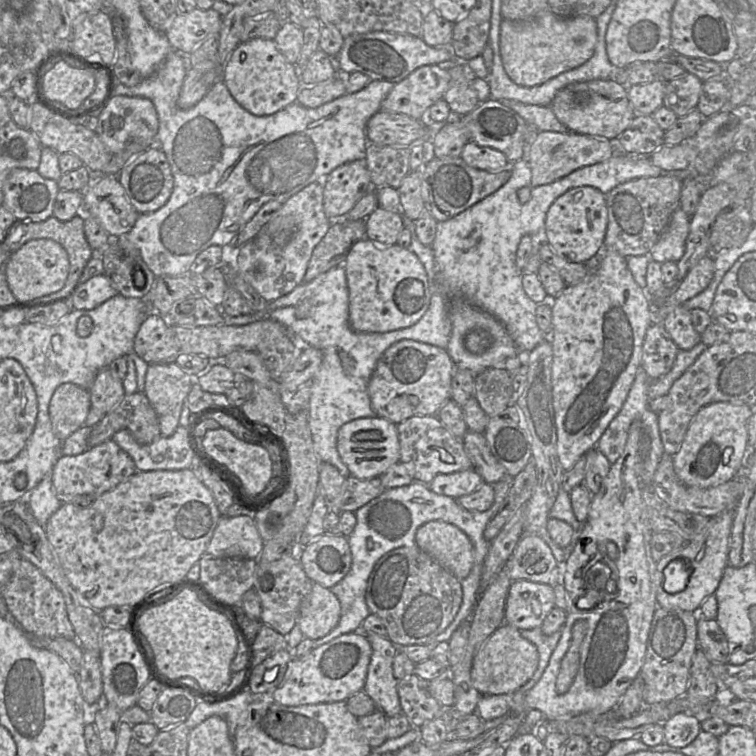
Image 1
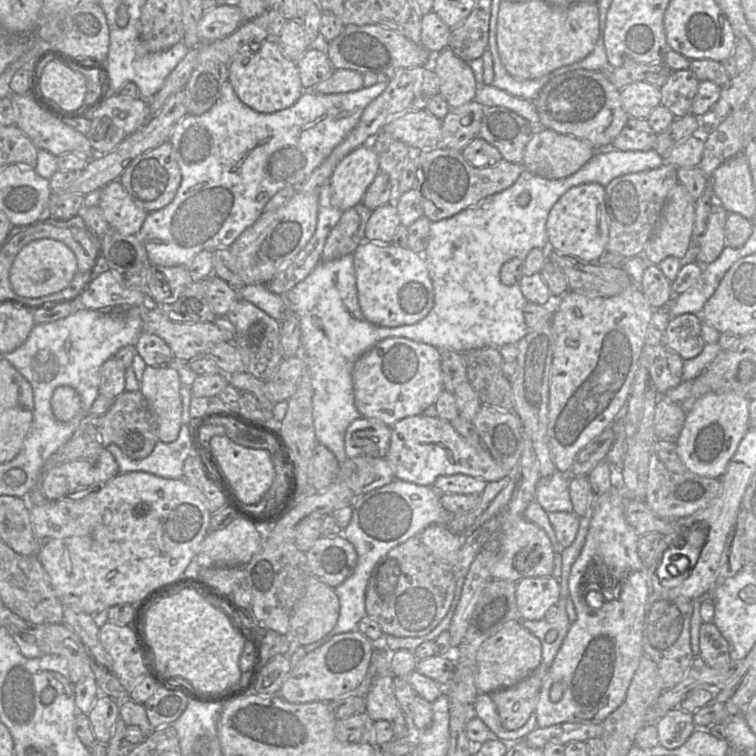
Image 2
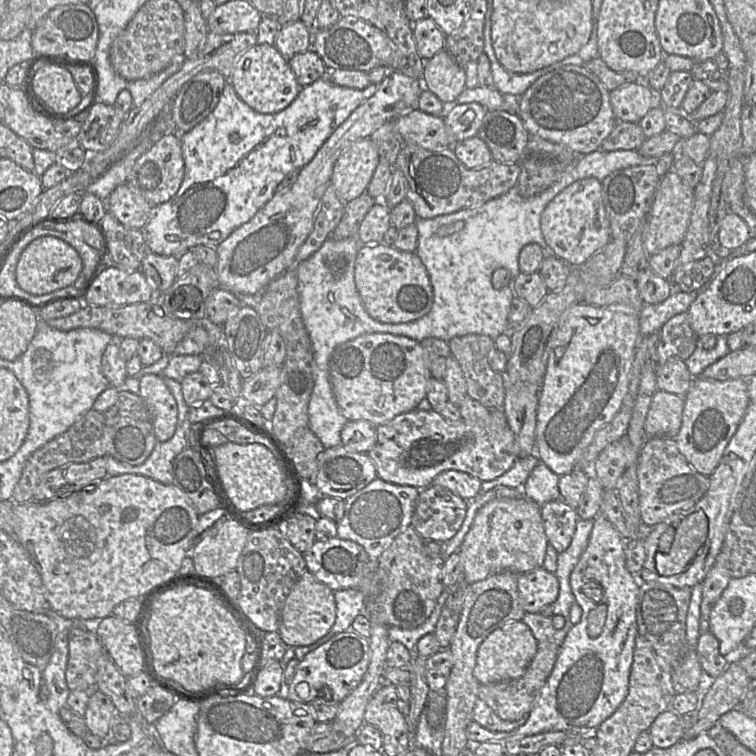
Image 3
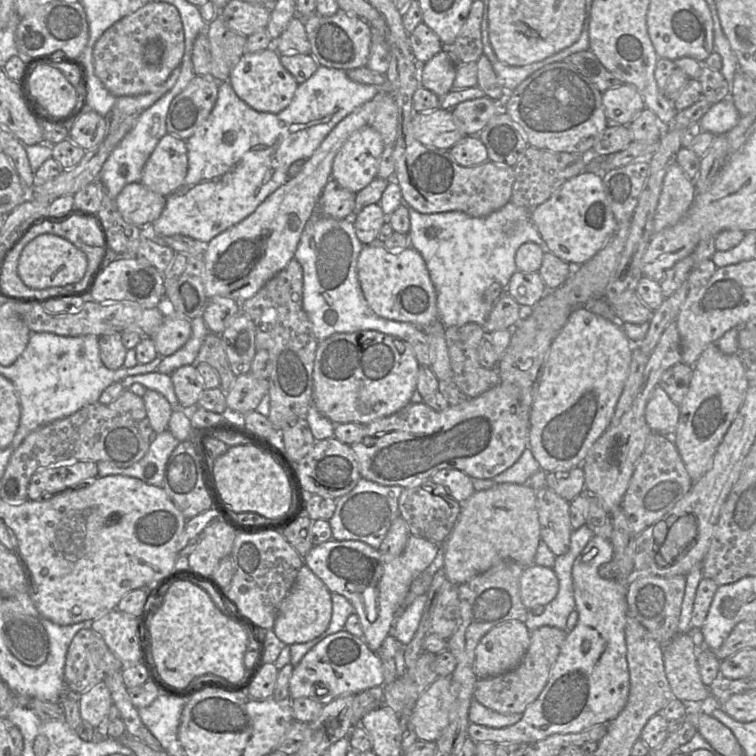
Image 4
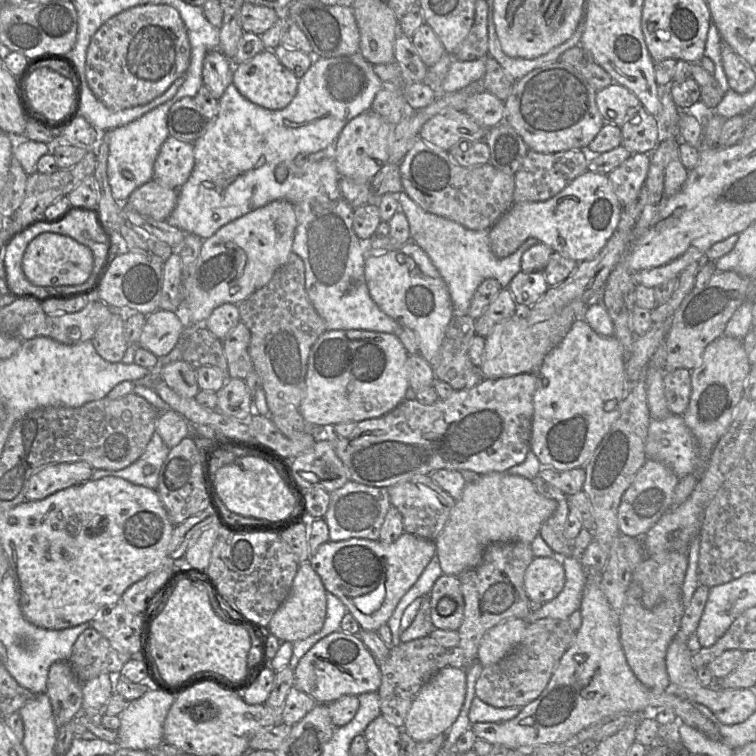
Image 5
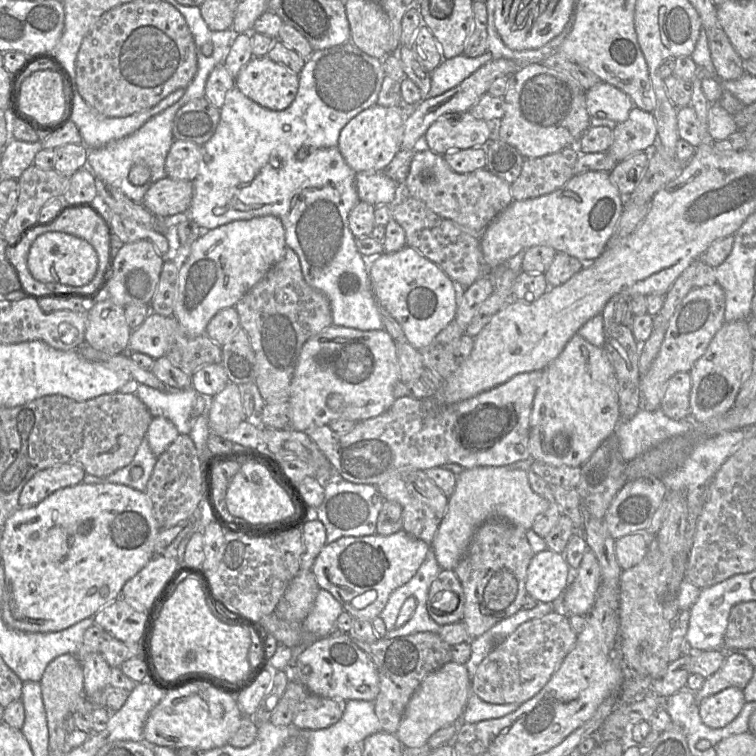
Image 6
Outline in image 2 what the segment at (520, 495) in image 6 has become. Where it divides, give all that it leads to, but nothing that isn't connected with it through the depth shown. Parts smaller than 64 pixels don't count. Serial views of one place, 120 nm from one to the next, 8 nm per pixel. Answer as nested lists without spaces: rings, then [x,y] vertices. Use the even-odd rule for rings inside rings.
[[[506,509],[501,512],[501,525],[493,537],[498,537],[498,554],[491,569],[493,579],[508,580],[517,583],[523,578],[550,576],[553,573],[554,551],[546,532],[538,525],[528,521],[524,515],[510,514]]]

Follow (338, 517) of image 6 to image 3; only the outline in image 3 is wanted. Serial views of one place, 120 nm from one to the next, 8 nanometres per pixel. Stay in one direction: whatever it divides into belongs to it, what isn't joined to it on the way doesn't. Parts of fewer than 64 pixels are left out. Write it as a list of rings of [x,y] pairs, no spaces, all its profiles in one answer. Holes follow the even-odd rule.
[[[375,478],[371,483],[345,500],[343,518],[337,523],[337,537],[361,545],[373,560],[391,545],[410,525],[420,489],[398,485]]]

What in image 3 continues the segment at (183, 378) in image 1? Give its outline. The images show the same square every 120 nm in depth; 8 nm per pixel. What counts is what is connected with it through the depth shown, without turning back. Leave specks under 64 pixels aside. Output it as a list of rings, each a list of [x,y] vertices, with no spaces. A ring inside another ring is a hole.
[[[146,374],[139,379],[139,393],[149,411],[157,441],[165,442],[175,434],[178,423],[177,402],[163,375]]]

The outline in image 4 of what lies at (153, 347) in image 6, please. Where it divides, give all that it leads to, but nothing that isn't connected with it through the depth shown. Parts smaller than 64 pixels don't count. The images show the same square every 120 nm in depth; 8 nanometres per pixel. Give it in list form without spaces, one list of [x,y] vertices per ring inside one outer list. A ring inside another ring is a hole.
[[[166,316],[159,329],[151,337],[158,355],[172,355],[190,338],[191,323],[179,316]]]

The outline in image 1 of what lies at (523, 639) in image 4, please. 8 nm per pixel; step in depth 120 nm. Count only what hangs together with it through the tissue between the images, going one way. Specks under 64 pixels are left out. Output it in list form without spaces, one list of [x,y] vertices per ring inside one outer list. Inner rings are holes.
[[[504,622],[477,653],[471,673],[472,683],[481,695],[513,693],[532,678],[537,667],[537,647],[522,637],[519,629]]]

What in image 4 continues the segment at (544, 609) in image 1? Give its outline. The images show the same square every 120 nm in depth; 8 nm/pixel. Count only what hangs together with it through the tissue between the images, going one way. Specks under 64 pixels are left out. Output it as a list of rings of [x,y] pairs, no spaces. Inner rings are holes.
[[[531,564],[523,569],[519,588],[521,600],[529,610],[551,602],[558,593],[559,580],[553,568]]]

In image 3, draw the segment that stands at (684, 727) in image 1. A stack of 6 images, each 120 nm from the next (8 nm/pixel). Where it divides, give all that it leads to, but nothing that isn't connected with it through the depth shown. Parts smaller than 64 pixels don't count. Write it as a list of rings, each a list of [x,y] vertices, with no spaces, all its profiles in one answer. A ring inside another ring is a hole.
[[[669,708],[658,715],[648,732],[654,747],[671,747],[683,738],[684,728],[681,716]]]

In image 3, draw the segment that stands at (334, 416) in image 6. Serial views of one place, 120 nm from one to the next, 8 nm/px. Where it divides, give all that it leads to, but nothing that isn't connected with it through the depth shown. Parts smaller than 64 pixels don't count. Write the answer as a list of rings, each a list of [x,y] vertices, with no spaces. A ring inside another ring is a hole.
[[[370,333],[344,342],[329,359],[329,379],[340,413],[348,421],[364,420],[374,426],[416,409],[426,397],[431,377],[421,344],[390,333]]]

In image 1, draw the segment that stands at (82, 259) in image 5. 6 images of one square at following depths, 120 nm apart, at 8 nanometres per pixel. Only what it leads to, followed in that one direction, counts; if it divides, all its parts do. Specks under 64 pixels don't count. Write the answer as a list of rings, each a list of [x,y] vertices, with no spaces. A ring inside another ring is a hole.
[[[47,238],[23,244],[9,257],[5,267],[8,287],[17,301],[35,300],[60,291],[67,283],[69,270],[66,250],[58,242]]]

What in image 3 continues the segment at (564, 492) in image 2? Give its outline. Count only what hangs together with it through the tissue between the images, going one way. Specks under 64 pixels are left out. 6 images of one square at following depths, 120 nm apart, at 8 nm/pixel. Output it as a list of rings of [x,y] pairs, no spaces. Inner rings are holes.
[[[539,462],[522,487],[523,494],[539,504],[560,499],[559,476],[544,463]]]

